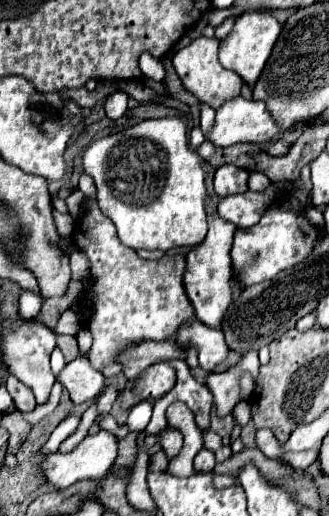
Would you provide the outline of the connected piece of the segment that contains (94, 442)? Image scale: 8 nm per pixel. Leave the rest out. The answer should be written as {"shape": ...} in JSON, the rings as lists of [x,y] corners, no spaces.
{"shape":[[[100,431],[96,435],[86,435],[86,439],[72,451],[72,453],[54,453],[46,455],[46,459],[40,463],[40,471],[46,477],[48,483],[52,483],[56,489],[68,489],[72,483],[80,479],[92,479],[96,483],[104,483],[106,473],[114,465],[114,459],[118,455],[118,445],[116,445],[116,435],[108,431]]]}

